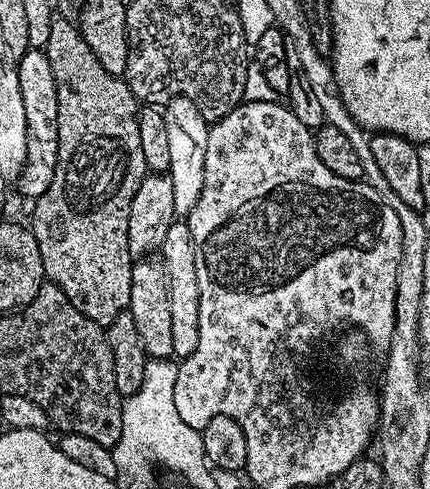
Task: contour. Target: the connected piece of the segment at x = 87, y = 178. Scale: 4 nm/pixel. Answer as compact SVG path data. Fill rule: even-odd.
M63 16L56 17L55 23L49 30L49 40L45 47L45 53L49 60L49 68L53 72L53 80L57 84L57 124L59 125L59 159L55 165L55 175L49 184L49 188L40 198L34 199L35 219L30 220L29 226L34 231L36 240L40 242L40 250L44 260L44 272L52 283L58 284L68 292L76 292L84 298L87 303L82 303L81 309L93 321L100 324L110 324L122 310L128 309L131 305L131 289L133 288L133 247L129 228L131 227L131 205L135 199L135 193L144 178L148 177L149 169L145 160L145 152L141 146L141 132L139 131L139 115L141 103L135 93L127 86L122 77L109 74L101 68L97 56L89 48L89 44L83 38L83 31L78 25L74 26L69 19Z

